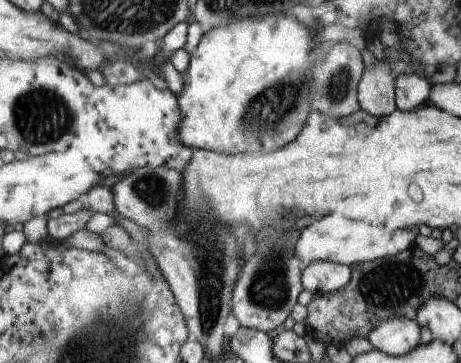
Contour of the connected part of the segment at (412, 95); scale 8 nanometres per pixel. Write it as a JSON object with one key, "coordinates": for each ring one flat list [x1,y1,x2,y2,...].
{"coordinates":[[404,74,396,83,397,107,403,112,410,112,416,107,424,106,430,97,430,82,423,76]]}

